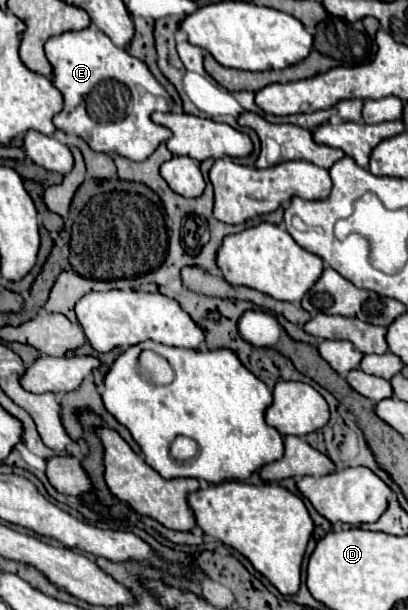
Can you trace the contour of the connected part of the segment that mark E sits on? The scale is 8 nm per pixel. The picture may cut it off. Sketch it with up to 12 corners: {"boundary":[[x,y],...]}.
{"boundary":[[93,26],[45,54],[65,98],[57,130],[149,158],[173,110],[147,64]]}

